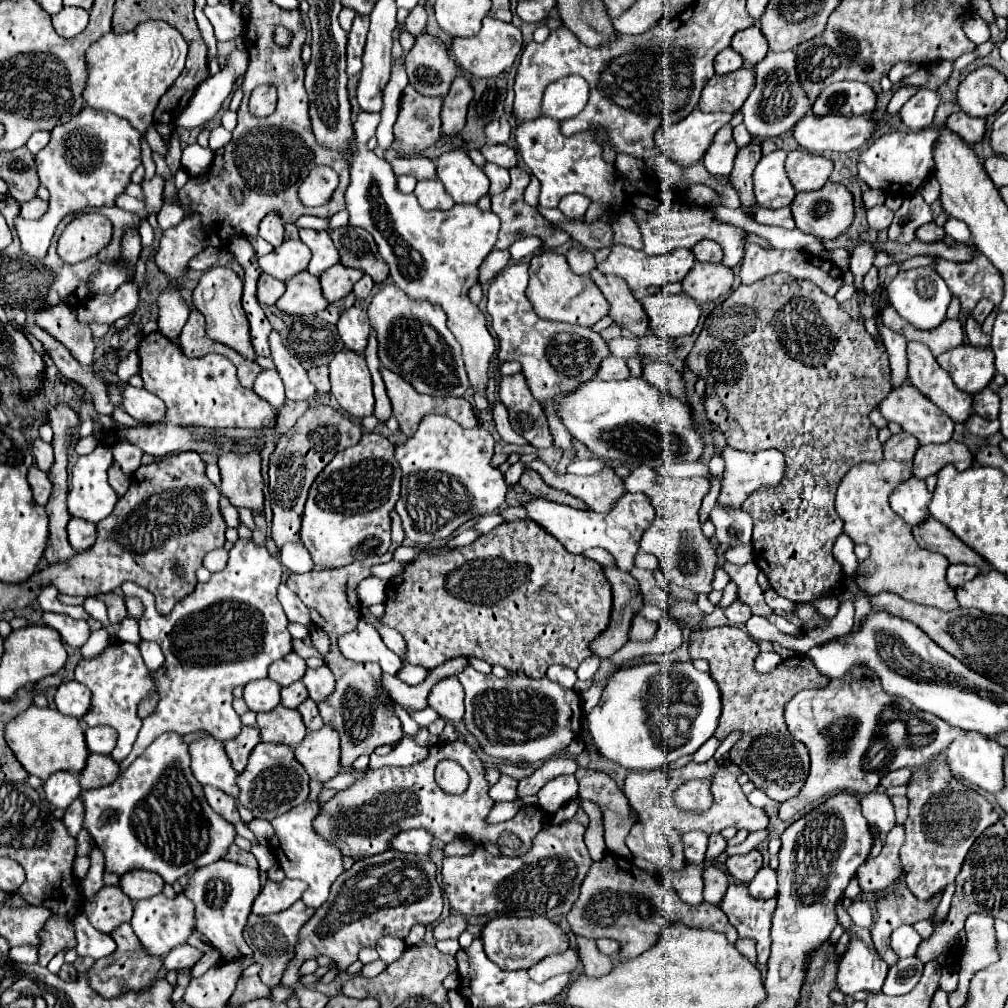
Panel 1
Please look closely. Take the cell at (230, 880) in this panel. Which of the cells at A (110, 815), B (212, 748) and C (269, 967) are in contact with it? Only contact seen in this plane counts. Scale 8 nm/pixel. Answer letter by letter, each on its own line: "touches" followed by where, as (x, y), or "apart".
A: touches (205, 865)
B: apart
C: touches (243, 935)

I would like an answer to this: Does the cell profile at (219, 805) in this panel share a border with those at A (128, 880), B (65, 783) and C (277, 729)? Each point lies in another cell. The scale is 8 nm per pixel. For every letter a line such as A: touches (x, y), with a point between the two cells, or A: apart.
A: apart
B: apart
C: apart

